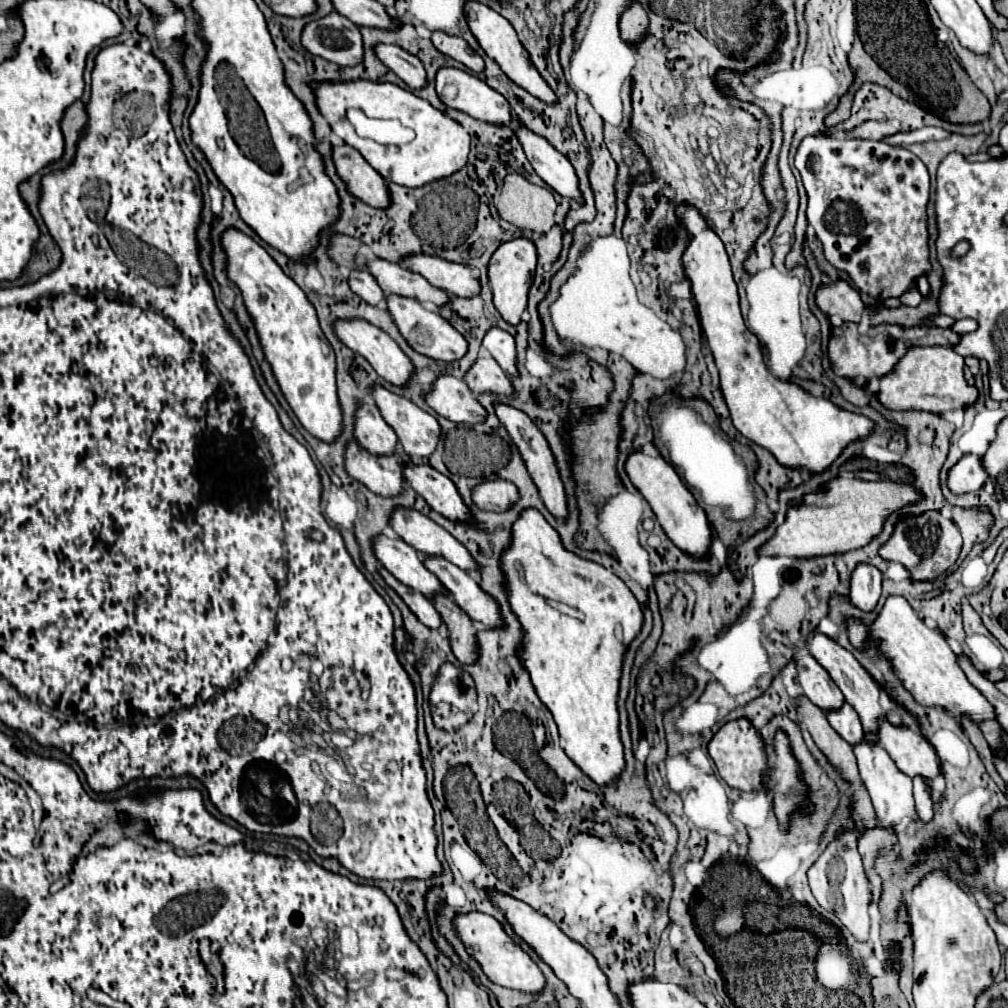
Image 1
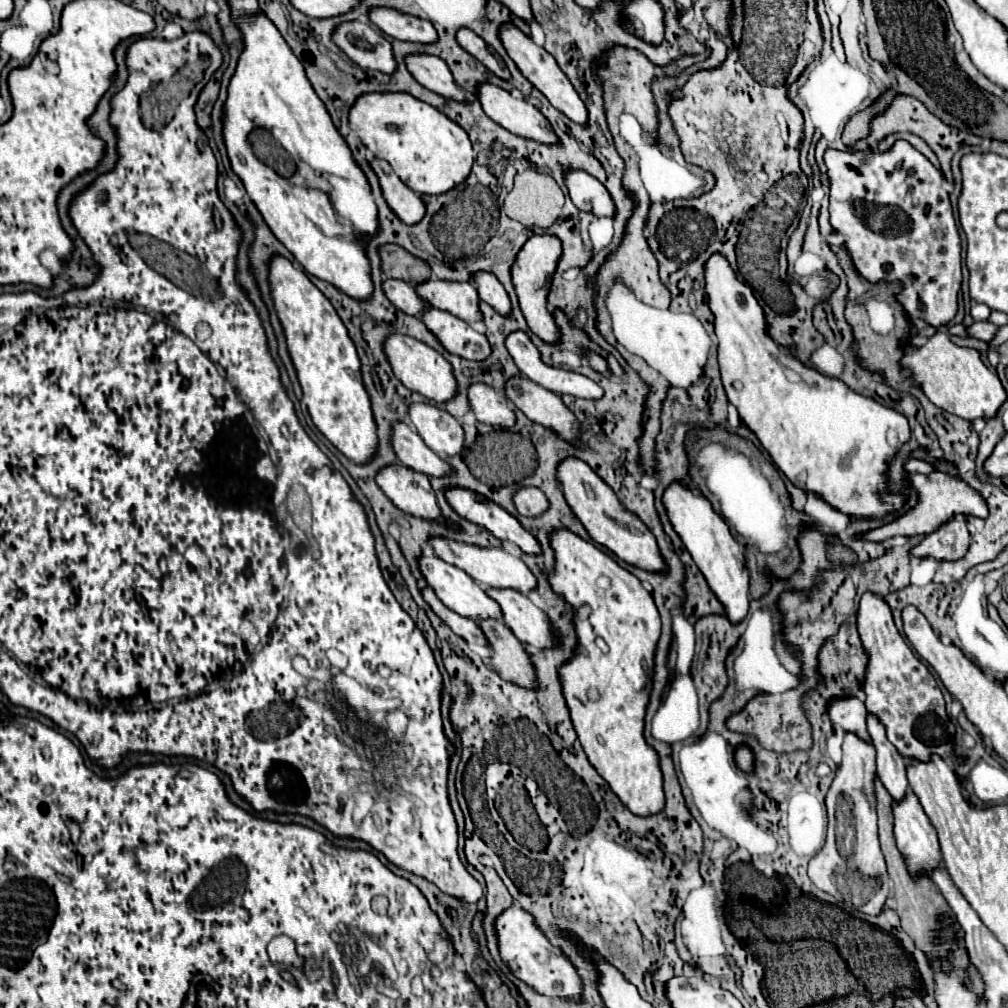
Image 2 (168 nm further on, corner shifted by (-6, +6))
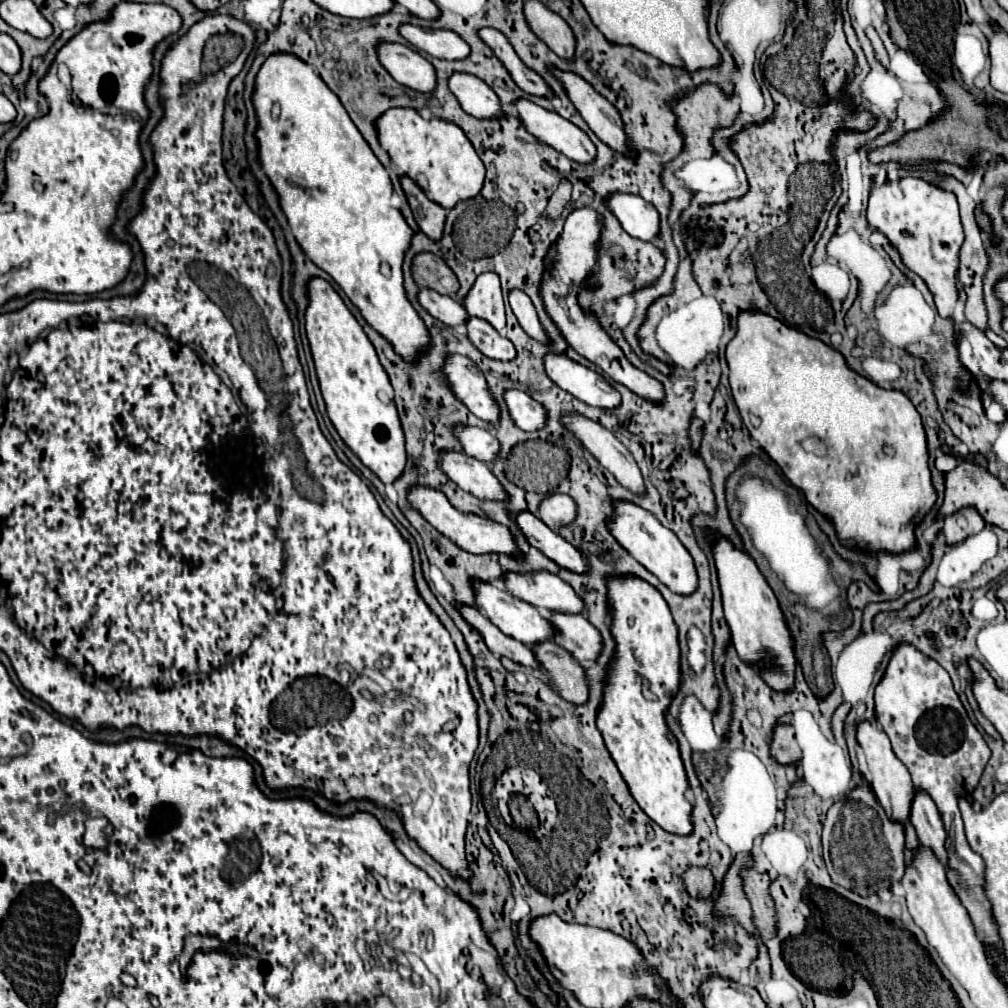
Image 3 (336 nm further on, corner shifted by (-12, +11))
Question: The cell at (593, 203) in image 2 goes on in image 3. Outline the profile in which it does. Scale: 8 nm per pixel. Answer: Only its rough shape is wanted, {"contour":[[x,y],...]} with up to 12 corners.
{"contour":[[640,196],[604,200],[622,228],[640,240],[658,234],[658,212]]}

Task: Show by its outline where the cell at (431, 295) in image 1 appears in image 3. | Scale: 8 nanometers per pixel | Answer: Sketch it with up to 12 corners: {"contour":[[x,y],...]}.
{"contour":[[492,272],[476,278],[460,302],[468,316],[504,334],[504,296]]}

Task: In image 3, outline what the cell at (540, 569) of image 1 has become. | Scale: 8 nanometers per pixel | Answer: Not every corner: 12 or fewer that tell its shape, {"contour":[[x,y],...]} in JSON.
{"contour":[[608,576],[614,658],[596,712],[644,814],[690,834],[664,712],[680,684],[662,594]]}

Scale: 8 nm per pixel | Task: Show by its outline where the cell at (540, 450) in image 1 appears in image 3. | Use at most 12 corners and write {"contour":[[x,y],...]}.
{"contour":[[612,502],[608,528],[676,594],[698,586],[672,530],[634,502]]}

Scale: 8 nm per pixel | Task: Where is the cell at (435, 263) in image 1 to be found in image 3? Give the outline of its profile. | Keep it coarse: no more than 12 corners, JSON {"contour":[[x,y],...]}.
{"contour":[[514,288],[508,302],[528,336],[546,342],[530,298]]}

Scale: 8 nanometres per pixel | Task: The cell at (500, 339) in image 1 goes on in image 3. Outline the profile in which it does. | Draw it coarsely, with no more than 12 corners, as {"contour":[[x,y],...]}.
{"contour":[[544,354],[556,386],[590,406],[614,408],[604,376],[564,354]]}

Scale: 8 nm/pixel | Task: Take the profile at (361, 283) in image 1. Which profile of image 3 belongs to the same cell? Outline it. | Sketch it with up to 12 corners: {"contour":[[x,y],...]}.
{"contour":[[422,288],[418,302],[448,326],[464,324],[468,314],[452,296]]}

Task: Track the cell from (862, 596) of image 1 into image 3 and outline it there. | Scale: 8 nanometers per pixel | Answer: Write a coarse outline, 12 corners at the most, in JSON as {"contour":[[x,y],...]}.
{"contour":[[908,642],[876,686],[876,722],[942,814],[948,882],[1000,942],[958,796],[990,748],[948,672]]}

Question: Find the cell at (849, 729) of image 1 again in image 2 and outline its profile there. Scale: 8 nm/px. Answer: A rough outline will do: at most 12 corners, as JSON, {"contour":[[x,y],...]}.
{"contour":[[846,733],[812,883],[878,915],[876,751]]}

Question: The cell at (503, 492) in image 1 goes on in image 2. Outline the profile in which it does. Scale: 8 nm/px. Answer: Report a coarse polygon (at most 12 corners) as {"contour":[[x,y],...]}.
{"contour":[[536,487],[520,489],[514,505],[524,517],[540,517],[550,507]]}

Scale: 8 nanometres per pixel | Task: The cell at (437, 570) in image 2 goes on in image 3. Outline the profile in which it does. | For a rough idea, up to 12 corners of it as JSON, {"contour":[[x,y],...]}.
{"contour":[[472,578],[476,608],[504,634],[532,646],[550,622],[494,582]]}

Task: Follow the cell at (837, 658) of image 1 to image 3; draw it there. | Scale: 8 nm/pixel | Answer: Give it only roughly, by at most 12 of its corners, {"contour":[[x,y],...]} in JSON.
{"contour":[[914,788],[910,820],[946,868],[946,830],[934,800]]}

